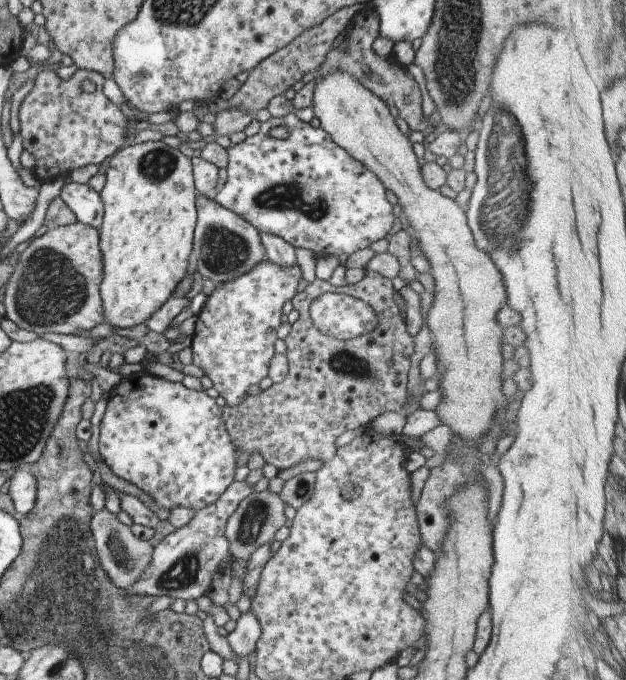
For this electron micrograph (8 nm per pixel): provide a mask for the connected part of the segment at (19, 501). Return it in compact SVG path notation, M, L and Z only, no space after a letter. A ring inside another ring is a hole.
M29 469L16 470L8 482L7 495L12 500L16 516L27 514L35 504L36 480Z

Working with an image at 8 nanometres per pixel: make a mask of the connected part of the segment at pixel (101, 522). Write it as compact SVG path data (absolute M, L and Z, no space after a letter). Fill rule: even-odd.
M106 509L93 512L88 526L94 540L96 555L107 578L120 589L129 588L151 562L153 547L148 541L138 539L131 532L130 527L121 524L119 519Z

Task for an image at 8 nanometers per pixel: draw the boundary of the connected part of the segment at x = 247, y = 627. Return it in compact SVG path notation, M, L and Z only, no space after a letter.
M253 610L239 614L239 617L236 619L235 628L226 636L231 652L235 656L239 656L239 658L249 656L255 650L259 633L259 622L257 622Z

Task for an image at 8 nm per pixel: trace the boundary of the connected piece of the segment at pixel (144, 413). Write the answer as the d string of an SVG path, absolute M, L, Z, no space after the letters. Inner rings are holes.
M141 370L121 378L117 386L109 390L105 411L98 425L98 451L115 476L137 486L158 508L170 511L185 507L195 512L213 504L225 487L233 482L235 446L225 432L221 413L221 408L204 390L187 389L181 382L157 378Z

